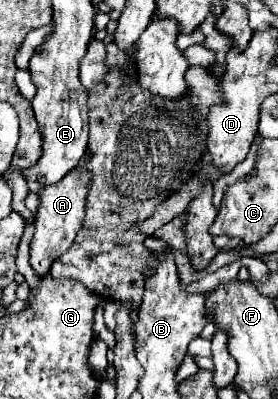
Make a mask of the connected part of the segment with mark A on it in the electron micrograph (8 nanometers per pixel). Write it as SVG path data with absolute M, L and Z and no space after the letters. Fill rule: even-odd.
M82 161L82 165L78 169L74 169L74 173L68 173L58 185L48 185L40 193L42 205L38 209L38 217L34 223L36 233L30 243L30 265L38 277L48 275L50 265L62 253L66 253L66 249L72 245L78 229L82 227L84 211L86 211L86 187L84 185L86 185L86 161Z

